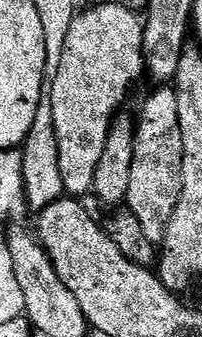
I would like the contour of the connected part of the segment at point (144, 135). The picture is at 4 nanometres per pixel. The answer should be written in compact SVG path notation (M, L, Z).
M162 86L142 104L142 113L136 116L134 157L131 185L125 203L140 222L144 234L152 242L161 241L163 233L176 208L182 189L182 159L184 142L180 142L180 106L176 106L173 87Z

